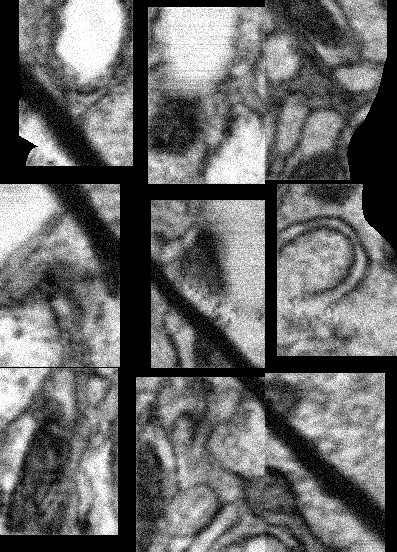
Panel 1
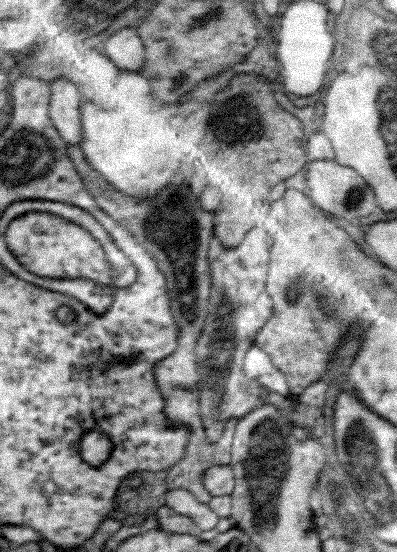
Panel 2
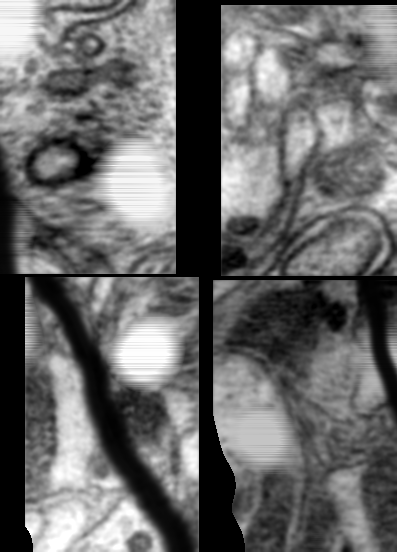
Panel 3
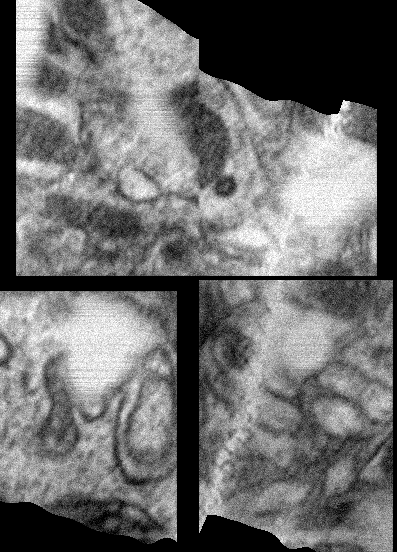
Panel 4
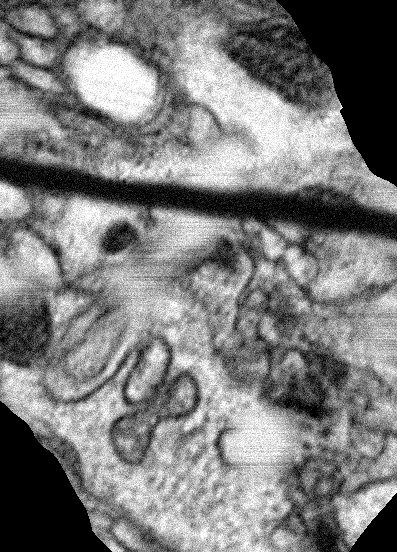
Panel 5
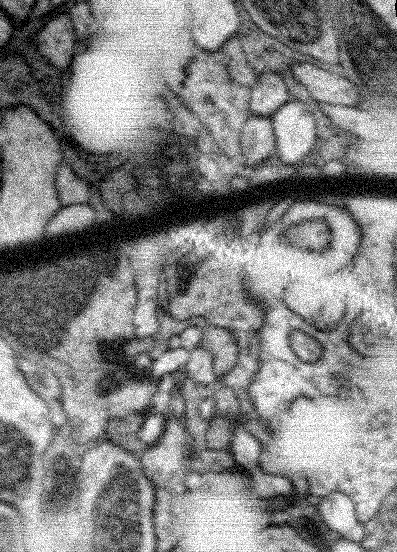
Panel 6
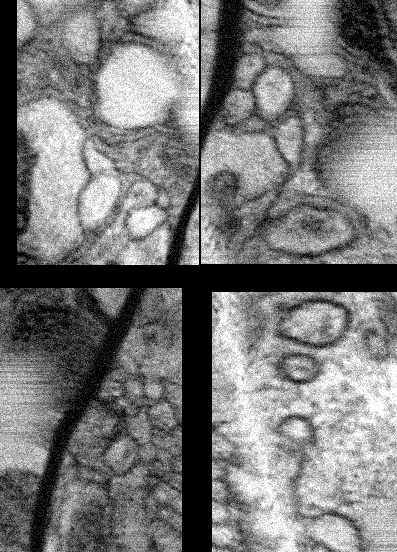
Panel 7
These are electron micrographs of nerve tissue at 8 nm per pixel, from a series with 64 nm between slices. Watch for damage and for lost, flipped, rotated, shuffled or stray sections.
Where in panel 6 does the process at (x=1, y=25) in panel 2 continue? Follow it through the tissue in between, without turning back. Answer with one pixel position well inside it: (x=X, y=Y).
(x=325, y=87)

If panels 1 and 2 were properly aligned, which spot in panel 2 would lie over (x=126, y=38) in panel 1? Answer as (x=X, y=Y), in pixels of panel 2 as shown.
(x=277, y=49)

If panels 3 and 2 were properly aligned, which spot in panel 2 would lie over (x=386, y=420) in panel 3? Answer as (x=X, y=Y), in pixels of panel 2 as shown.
(x=256, y=399)

